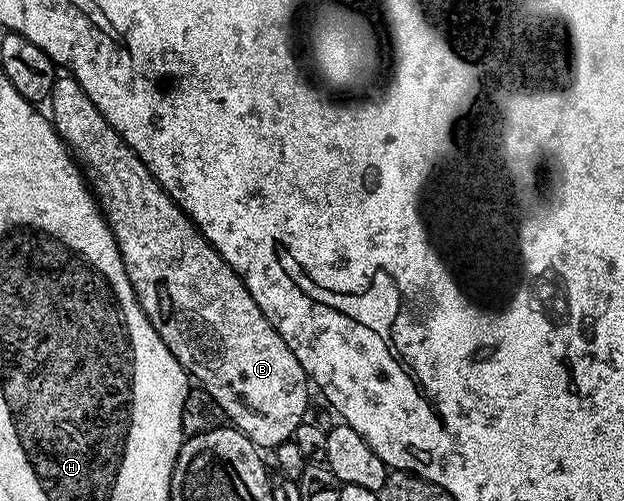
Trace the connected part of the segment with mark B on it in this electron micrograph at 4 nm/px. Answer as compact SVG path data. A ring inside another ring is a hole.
M64 73L56 78L50 96L51 103L50 122L65 147L78 160L82 171L82 166L84 166L85 172L83 171L83 174L90 184L91 194L94 196L105 221L108 222L108 228L112 230L112 236L116 238L116 244L122 257L122 265L126 265L126 277L130 277L130 285L134 289L136 299L139 301L141 309L146 313L150 325L154 325L158 337L162 337L166 349L170 349L170 353L174 353L174 357L184 366L184 370L188 372L189 376L199 386L203 387L206 393L210 393L210 397L214 397L214 401L218 401L218 405L224 411L225 420L236 430L241 431L249 441L261 449L267 449L267 447L268 449L275 449L279 443L289 442L293 433L298 429L298 425L305 422L307 415L304 414L308 411L308 387L310 391L308 375L302 369L302 365L298 365L298 357L294 357L294 353L290 353L290 345L286 345L286 341L282 341L282 337L274 329L274 325L270 325L270 321L266 321L262 309L258 309L254 297L250 297L246 285L241 281L240 276L236 274L236 270L212 248L211 243L196 228L196 224L184 214L183 207L176 204L165 193L162 185L158 185L158 181L150 173L150 169L146 169L146 165L140 160L140 156L136 155L134 149L130 149L126 145L124 138L107 123L102 117L102 113L94 105L94 101L90 101L90 97L86 97L82 85L78 85L78 81L73 79L71 74Z

